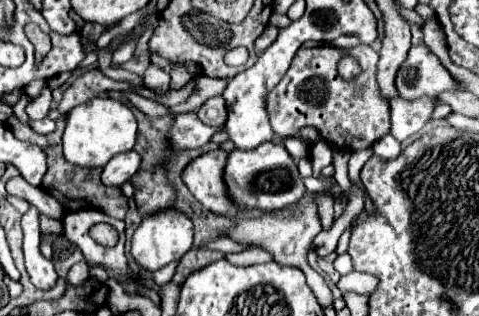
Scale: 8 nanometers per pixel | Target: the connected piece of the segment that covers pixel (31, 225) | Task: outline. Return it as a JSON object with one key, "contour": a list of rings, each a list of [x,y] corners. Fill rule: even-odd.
{"contour":[[[30,206],[30,210],[22,216],[22,230],[24,230],[24,260],[30,280],[36,288],[48,290],[56,284],[58,274],[54,270],[52,260],[46,260],[38,248],[40,232],[38,232],[38,210]]]}

